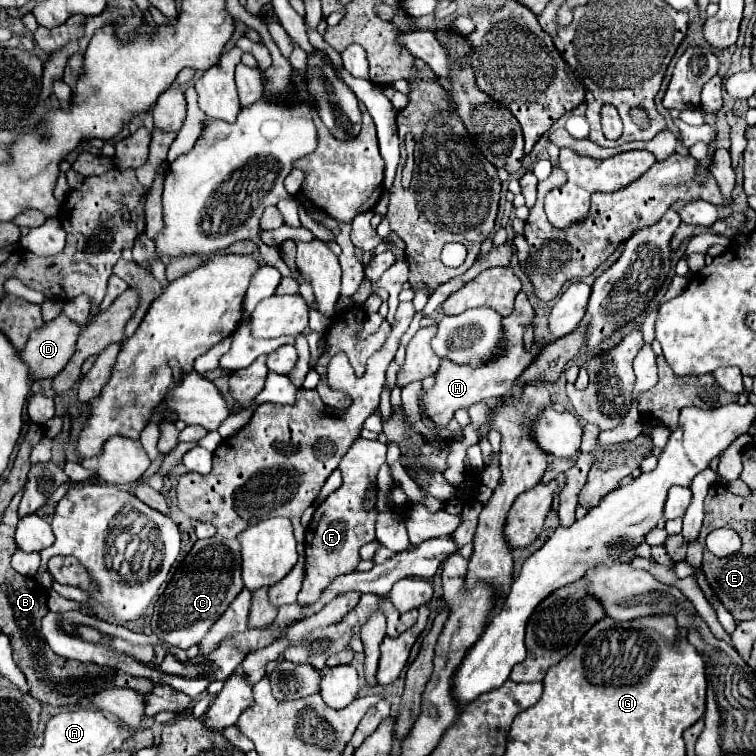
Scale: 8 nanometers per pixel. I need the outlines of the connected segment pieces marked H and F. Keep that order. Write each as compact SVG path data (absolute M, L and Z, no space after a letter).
M520 291L515 299L513 313L503 319L507 345L503 347L501 359L497 359L485 367L477 367L477 369L469 369L469 365L465 367L465 365L453 365L449 361L441 361L441 367L435 375L433 389L423 395L423 411L437 427L447 427L447 423L453 419L457 409L469 409L475 403L483 403L483 401L489 401L495 397L509 395L513 381L527 369L527 365L539 353L539 347L533 347L533 351L523 349L523 327L527 323L531 323L533 317L535 317L535 311L533 311L527 295Z
M357 439L353 441L351 449L341 459L341 473L343 473L343 485L331 493L313 513L313 519L305 531L305 579L303 587L297 597L297 605L307 607L321 599L321 593L333 579L339 575L355 571L359 565L359 549L365 543L375 541L375 511L365 511L365 491L369 489L371 481L375 481L379 467L385 463L387 445L381 441L367 441Z

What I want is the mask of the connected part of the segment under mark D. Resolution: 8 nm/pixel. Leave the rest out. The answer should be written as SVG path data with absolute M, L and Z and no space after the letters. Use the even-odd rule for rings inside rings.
M63 313L41 329L35 329L25 349L19 353L21 361L29 367L29 377L51 379L55 377L73 357L79 325Z

